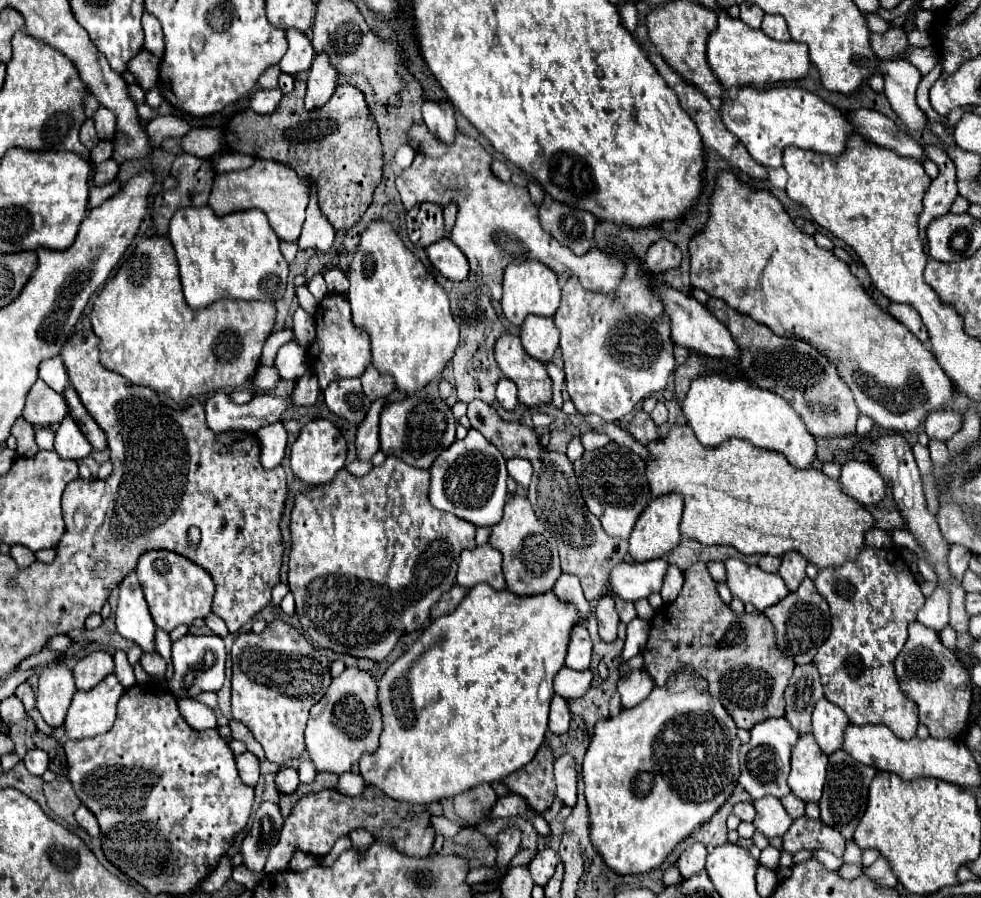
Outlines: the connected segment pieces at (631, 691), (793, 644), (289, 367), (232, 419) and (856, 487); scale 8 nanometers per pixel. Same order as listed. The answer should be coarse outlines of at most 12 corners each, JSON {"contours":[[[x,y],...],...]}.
{"contours":[[[626,677],[618,683],[624,707],[636,707],[654,689],[650,677]],[[812,579],[768,607],[778,649],[796,665],[830,635],[828,603]],[[288,341],[276,355],[282,379],[306,373],[306,349]],[[226,393],[206,401],[206,423],[216,433],[276,423],[290,397],[254,395],[236,405]],[[848,461],[840,485],[866,507],[880,503],[886,481],[872,461]]]}

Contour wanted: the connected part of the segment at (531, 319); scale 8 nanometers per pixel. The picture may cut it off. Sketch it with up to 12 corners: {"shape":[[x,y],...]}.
{"shape":[[528,315],[520,327],[524,351],[548,363],[558,347],[552,319]]}

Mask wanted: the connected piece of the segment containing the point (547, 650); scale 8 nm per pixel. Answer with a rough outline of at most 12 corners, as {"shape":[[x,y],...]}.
{"shape":[[484,583],[380,677],[368,785],[530,763],[572,605]]}

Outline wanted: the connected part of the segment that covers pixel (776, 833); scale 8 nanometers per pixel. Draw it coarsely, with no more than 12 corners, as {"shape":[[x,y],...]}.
{"shape":[[780,799],[754,801],[754,827],[768,839],[792,825]]}

